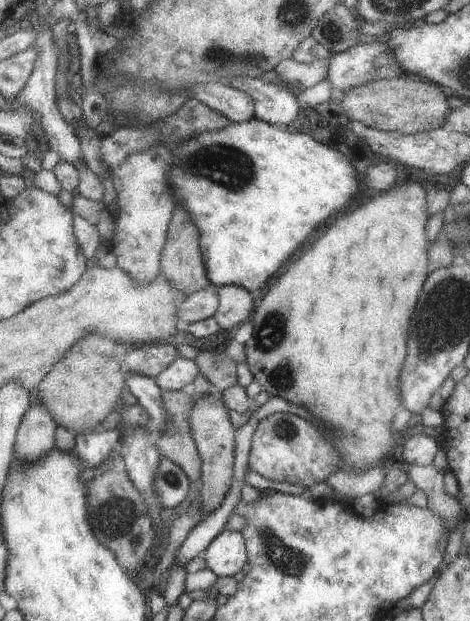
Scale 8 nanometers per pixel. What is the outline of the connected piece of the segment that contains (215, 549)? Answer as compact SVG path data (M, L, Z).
M223 530L203 552L207 567L219 577L233 577L248 563L242 532Z

